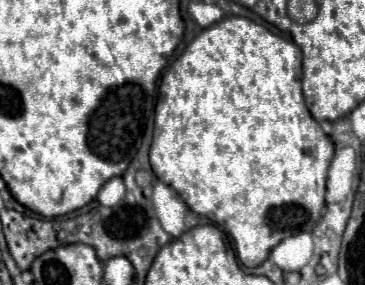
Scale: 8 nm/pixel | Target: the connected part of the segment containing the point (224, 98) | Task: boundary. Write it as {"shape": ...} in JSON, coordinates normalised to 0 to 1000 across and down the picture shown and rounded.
{"shape":[[[619,56],[603,77],[559,98],[510,161],[510,175],[471,218],[471,232],[452,249],[436,291],[436,340],[422,407],[422,491],[411,512],[411,582],[427,611],[427,625],[444,632],[449,646],[471,653],[482,674],[493,674],[493,688],[504,695],[504,709],[515,716],[515,730],[526,744],[575,765],[614,814],[625,814],[647,849],[647,884],[652,884],[658,919],[679,940],[718,926],[734,905],[740,877],[784,828],[805,828],[811,814],[849,814],[860,800],[866,772],[877,765],[877,744],[893,723],[893,709],[888,709],[893,618],[899,618],[904,561],[910,561],[921,519],[915,519],[910,491],[888,470],[877,435],[849,407],[849,393],[833,365],[827,288],[822,288],[827,281],[827,182],[822,182],[822,168],[805,147],[795,147],[762,119],[745,119],[734,98],[690,77],[685,63]]]}

